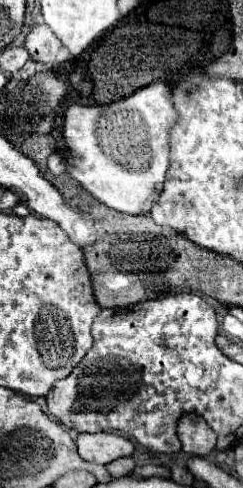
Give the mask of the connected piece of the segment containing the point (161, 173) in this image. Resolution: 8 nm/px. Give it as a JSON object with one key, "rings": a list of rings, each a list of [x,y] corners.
{"rings":[[[148,84],[132,96],[108,106],[72,104],[64,116],[64,140],[70,150],[68,174],[78,180],[96,200],[124,214],[148,214],[156,196],[164,188],[170,164],[170,130],[176,126],[178,112],[172,104],[172,88],[168,84]]]}

